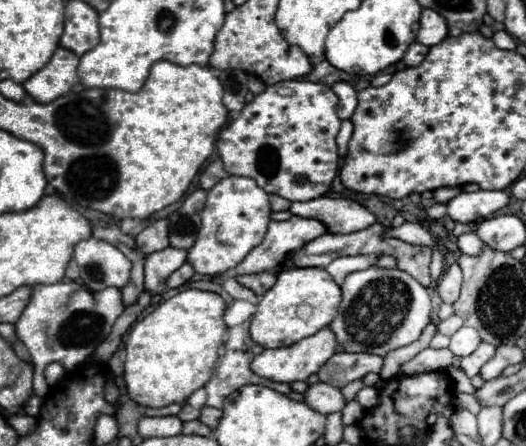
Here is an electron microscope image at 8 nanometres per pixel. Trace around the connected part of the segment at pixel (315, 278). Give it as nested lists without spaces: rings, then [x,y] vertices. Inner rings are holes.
[[[355,255],[355,257],[339,257],[331,261],[325,269],[319,267],[293,267],[285,269],[277,275],[277,283],[261,297],[257,303],[257,313],[251,319],[251,337],[255,343],[263,347],[283,347],[293,345],[319,329],[327,327],[337,315],[341,303],[339,285],[343,279],[353,273],[375,265],[377,255]]]

